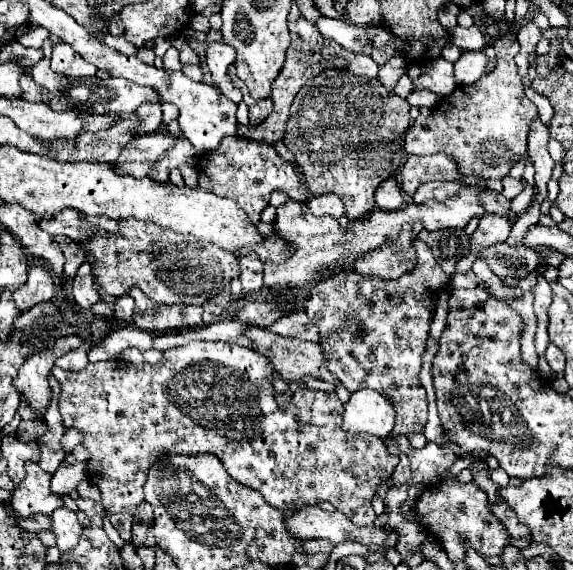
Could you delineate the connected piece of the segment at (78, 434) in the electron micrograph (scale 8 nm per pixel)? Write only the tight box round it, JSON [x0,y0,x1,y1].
[60,429,84,453]

